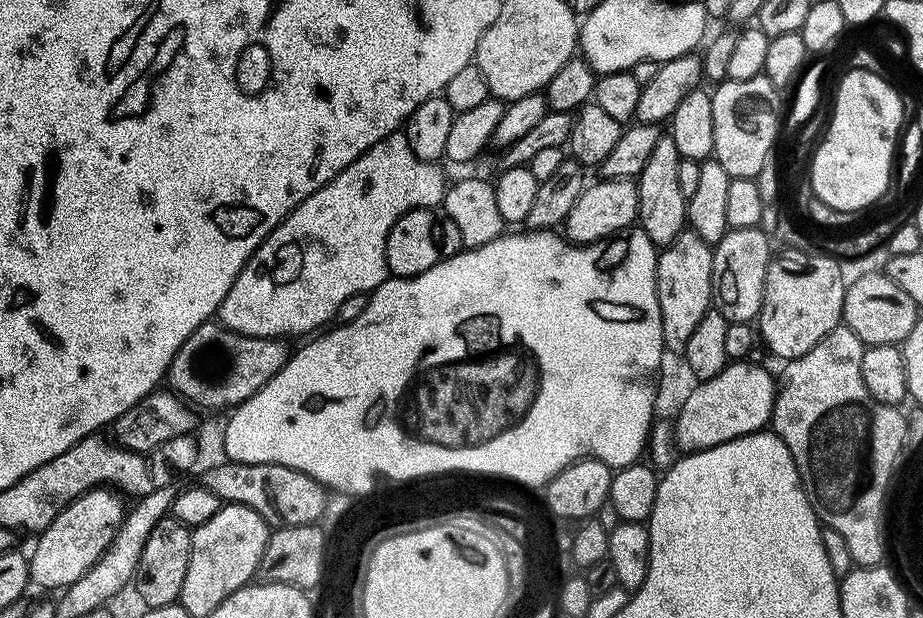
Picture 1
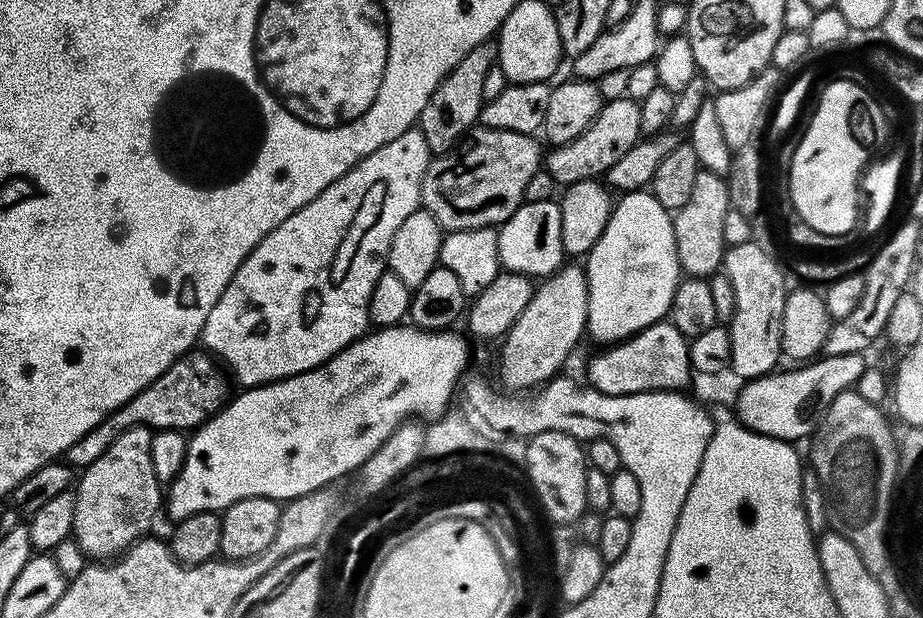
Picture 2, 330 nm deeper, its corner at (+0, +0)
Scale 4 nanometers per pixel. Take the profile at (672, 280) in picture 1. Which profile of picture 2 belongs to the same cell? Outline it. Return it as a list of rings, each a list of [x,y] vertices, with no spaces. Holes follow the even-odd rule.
[[[701,170],[698,178],[694,178],[694,191],[686,201],[686,206],[682,206],[672,216],[676,253],[681,273],[685,277],[711,278],[721,271],[726,251],[722,226],[731,207],[727,179],[713,172]]]

